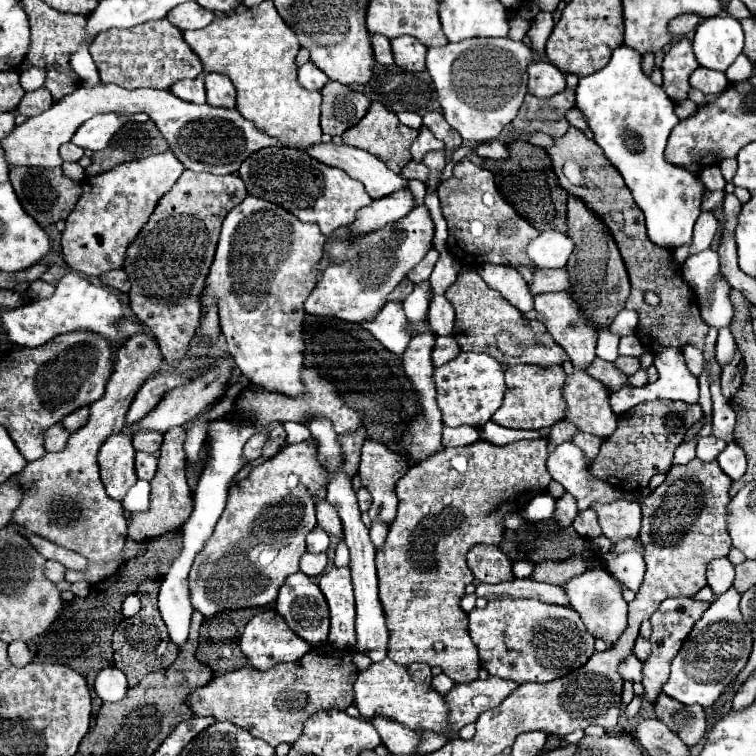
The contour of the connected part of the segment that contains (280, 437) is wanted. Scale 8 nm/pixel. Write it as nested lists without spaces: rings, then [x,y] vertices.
[[[276,426],[272,432],[270,432],[270,438],[268,438],[268,442],[266,442],[266,446],[264,446],[264,458],[272,458],[282,446],[284,446],[284,442],[286,442],[286,432],[284,432],[284,428],[282,426]]]

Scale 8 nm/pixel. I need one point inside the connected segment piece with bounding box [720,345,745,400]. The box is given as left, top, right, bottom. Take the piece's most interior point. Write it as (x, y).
(732, 374)

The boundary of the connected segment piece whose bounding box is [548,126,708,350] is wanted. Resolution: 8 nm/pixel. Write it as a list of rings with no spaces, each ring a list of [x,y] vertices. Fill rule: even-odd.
[[[570,126],[568,132],[562,138],[554,140],[554,146],[548,148],[548,154],[552,158],[552,166],[554,166],[554,172],[560,180],[560,186],[568,194],[584,200],[588,204],[588,208],[606,222],[606,226],[610,228],[620,252],[622,252],[624,264],[626,264],[628,274],[630,274],[630,284],[632,284],[632,292],[626,300],[626,308],[638,312],[636,336],[640,338],[642,346],[646,350],[656,350],[660,346],[664,346],[664,348],[668,348],[668,346],[684,348],[684,346],[692,344],[692,346],[704,350],[708,324],[700,316],[696,294],[684,282],[682,270],[674,262],[672,250],[656,246],[654,242],[650,242],[650,238],[646,234],[646,224],[644,224],[642,210],[634,202],[634,198],[632,198],[630,190],[626,188],[618,170],[602,154],[602,148],[594,140],[586,138],[584,132]],[[570,160],[580,164],[582,184],[574,182],[570,176],[566,176],[564,166]],[[646,292],[654,292],[660,298],[658,308],[652,308],[650,304],[646,304],[646,300],[644,300]]]

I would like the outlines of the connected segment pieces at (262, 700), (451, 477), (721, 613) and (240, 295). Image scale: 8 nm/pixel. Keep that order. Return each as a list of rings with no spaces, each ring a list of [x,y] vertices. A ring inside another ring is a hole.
[[[318,646],[298,662],[278,664],[266,672],[252,670],[250,664],[244,664],[240,670],[216,676],[188,696],[188,706],[194,716],[214,716],[216,722],[232,722],[270,746],[282,742],[292,744],[300,738],[304,722],[314,712],[324,708],[346,710],[354,702],[356,676],[358,668],[352,662],[350,650]]]
[[[544,438],[520,440],[506,446],[476,440],[470,446],[444,448],[442,454],[434,454],[434,458],[426,458],[426,462],[412,466],[398,480],[398,514],[390,524],[384,546],[376,552],[380,602],[388,626],[388,658],[402,666],[414,662],[438,666],[456,684],[478,680],[478,650],[468,636],[468,614],[460,606],[460,600],[466,596],[466,586],[474,580],[466,564],[466,552],[474,544],[498,546],[504,532],[500,524],[502,518],[510,512],[522,510],[522,506],[536,494],[546,492],[552,480],[546,470],[546,458],[548,442]],[[434,642],[444,642],[444,650],[434,652]]]
[[[730,588],[726,594],[718,596],[706,614],[706,654],[698,654],[698,666],[672,666],[670,680],[664,684],[664,694],[682,702],[682,704],[700,704],[700,706],[712,706],[734,682],[738,672],[746,666],[750,650],[752,650],[752,632],[744,624],[740,608],[740,594]]]
[[[246,196],[224,218],[216,258],[210,266],[202,292],[202,306],[214,304],[218,308],[222,332],[228,342],[228,352],[240,372],[246,374],[252,384],[266,390],[282,392],[290,398],[298,398],[304,394],[304,384],[300,382],[304,302],[310,290],[316,286],[314,268],[322,258],[324,244],[326,238],[320,234],[320,228],[316,224],[300,222],[296,216],[272,202],[256,196]]]

